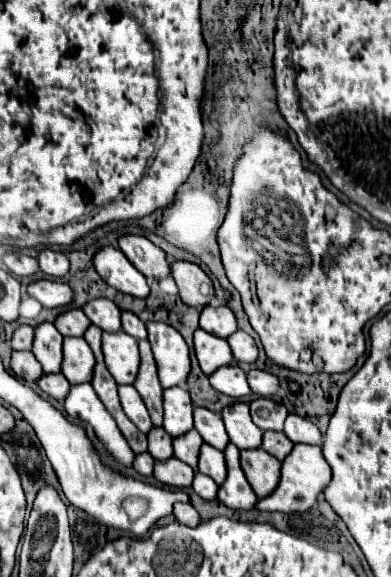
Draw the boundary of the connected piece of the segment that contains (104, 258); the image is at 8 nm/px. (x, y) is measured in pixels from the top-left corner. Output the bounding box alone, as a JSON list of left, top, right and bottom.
[93,247,149,299]

